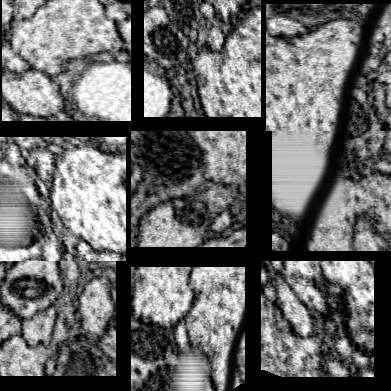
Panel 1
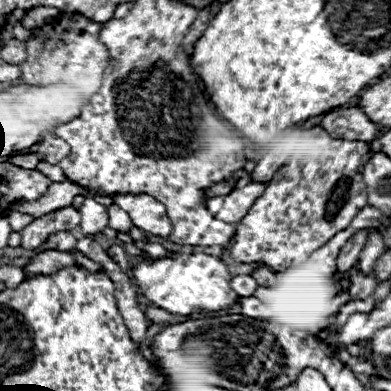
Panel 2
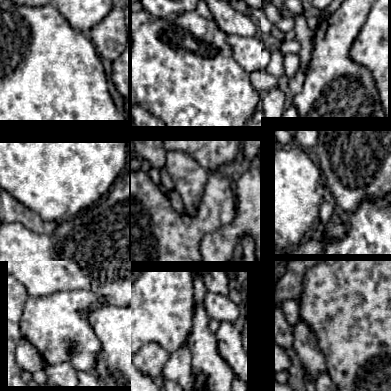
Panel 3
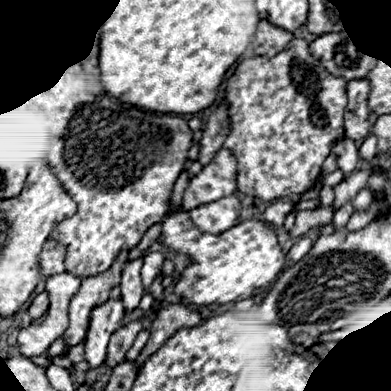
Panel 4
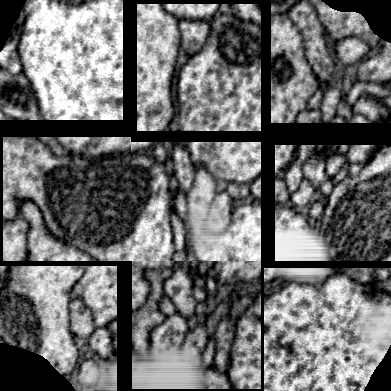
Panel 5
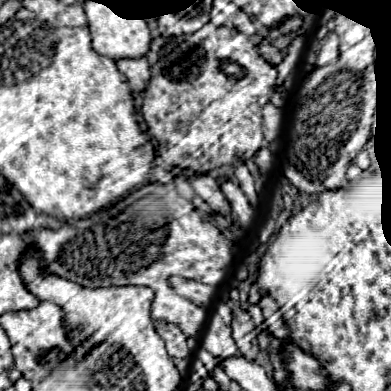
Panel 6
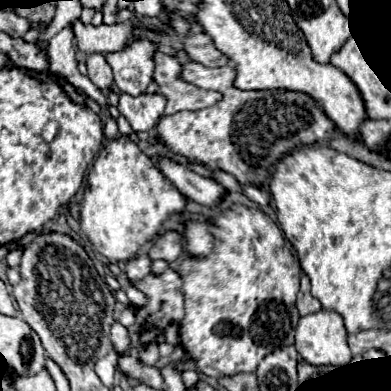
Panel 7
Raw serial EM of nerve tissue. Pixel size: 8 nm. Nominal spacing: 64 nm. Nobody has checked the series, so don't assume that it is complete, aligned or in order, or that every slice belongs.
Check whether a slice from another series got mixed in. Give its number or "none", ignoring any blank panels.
1

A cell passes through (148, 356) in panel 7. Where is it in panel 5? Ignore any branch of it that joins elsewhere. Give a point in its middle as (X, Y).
(366, 105)

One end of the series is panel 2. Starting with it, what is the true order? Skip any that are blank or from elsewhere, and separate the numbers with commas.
2, 3, 4, 5, 6, 7

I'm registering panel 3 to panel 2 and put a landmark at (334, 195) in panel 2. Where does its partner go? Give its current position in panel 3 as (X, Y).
(187, 46)

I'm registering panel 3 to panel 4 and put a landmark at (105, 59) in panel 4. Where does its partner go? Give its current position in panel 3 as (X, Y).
(28, 201)

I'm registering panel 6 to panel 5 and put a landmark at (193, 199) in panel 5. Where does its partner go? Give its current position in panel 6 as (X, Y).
(221, 195)

